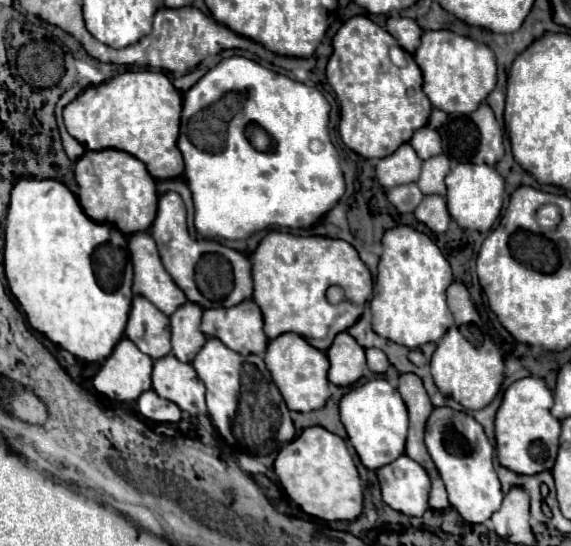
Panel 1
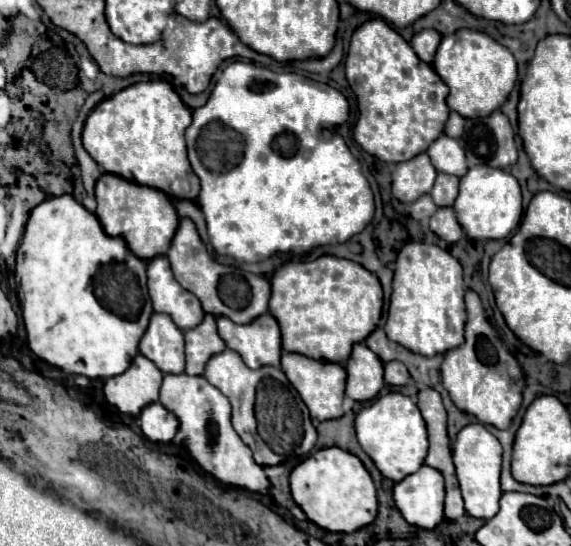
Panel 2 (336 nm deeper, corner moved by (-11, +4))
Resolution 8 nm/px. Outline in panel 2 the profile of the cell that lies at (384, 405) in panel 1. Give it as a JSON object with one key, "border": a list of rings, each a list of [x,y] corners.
{"border":[[[387,393],[365,405],[355,417],[355,431],[363,451],[373,459],[377,469],[393,481],[415,473],[425,461],[429,445],[425,421],[413,399],[403,393]]]}

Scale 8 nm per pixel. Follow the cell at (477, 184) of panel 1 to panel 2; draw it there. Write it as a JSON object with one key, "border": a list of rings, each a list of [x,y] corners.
{"border":[[[475,165],[461,177],[459,195],[453,203],[453,209],[457,213],[459,225],[471,239],[503,239],[517,229],[523,215],[519,183],[503,169]]]}

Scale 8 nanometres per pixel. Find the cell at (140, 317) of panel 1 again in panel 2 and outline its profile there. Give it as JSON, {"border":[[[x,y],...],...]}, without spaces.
{"border":[[[153,313],[149,327],[139,341],[139,353],[147,355],[163,373],[183,373],[183,331],[169,315]]]}

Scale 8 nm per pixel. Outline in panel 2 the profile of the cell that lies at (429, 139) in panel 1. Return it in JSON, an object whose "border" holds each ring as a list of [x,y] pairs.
{"border":[[[439,135],[439,139],[435,139],[435,143],[431,143],[431,147],[427,149],[427,155],[431,157],[433,167],[441,173],[449,173],[457,177],[467,173],[463,147],[459,145],[457,139],[449,135]]]}

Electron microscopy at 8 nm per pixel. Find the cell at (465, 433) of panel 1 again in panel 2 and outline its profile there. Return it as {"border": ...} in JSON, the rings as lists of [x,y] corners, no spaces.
{"border":[[[481,423],[465,425],[453,443],[453,463],[457,469],[457,479],[461,485],[461,493],[465,499],[465,511],[471,517],[489,521],[499,511],[501,487],[499,487],[499,473],[501,473],[501,443],[495,435],[491,435]]]}

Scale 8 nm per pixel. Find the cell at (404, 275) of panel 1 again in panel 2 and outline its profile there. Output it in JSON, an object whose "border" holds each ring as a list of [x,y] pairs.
{"border":[[[407,243],[397,255],[385,333],[391,341],[433,357],[463,343],[465,285],[461,263],[445,249],[427,243]]]}

